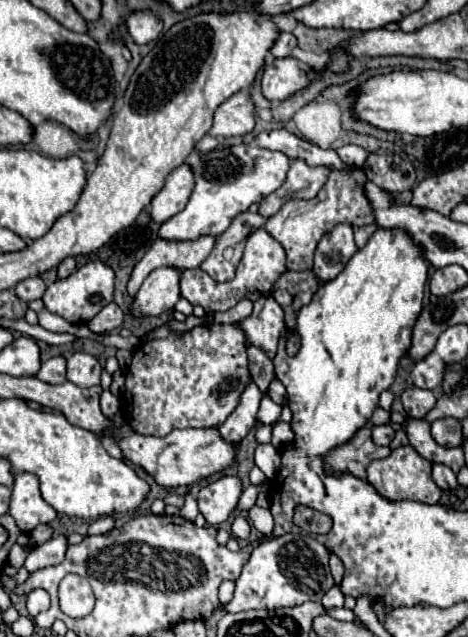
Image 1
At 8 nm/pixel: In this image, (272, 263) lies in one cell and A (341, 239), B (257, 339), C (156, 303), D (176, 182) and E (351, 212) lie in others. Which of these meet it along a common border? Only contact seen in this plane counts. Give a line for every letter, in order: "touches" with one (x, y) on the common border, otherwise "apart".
A: apart
B: touches (261, 296)
C: touches (179, 285)
D: apart
E: touches (280, 244)

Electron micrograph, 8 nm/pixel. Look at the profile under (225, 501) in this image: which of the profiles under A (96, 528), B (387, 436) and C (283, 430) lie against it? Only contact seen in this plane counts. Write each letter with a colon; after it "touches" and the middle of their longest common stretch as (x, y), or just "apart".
A: apart
B: apart
C: apart

